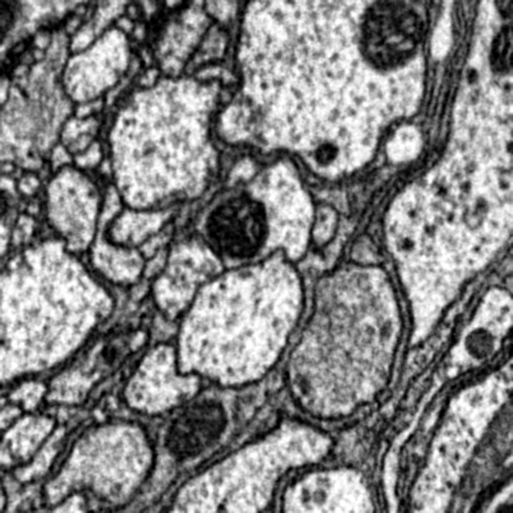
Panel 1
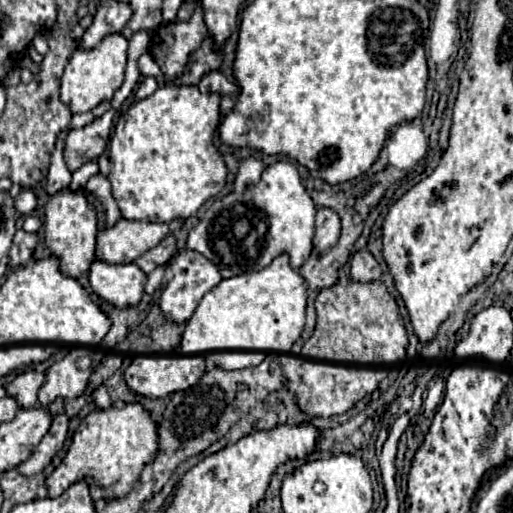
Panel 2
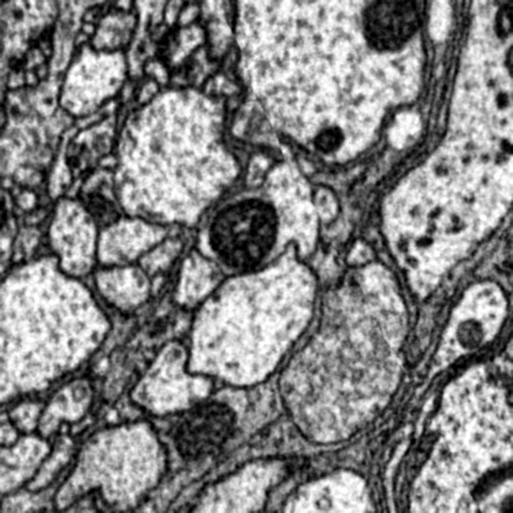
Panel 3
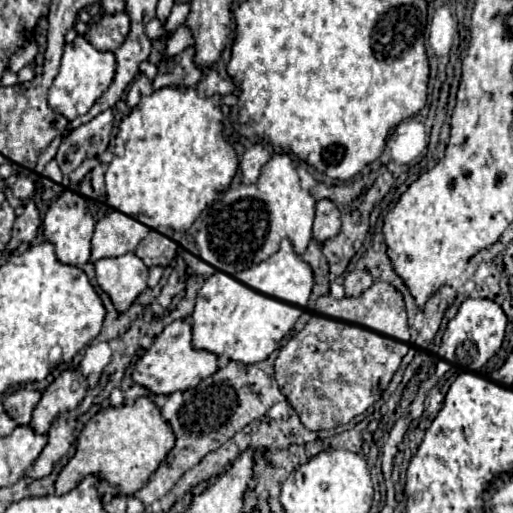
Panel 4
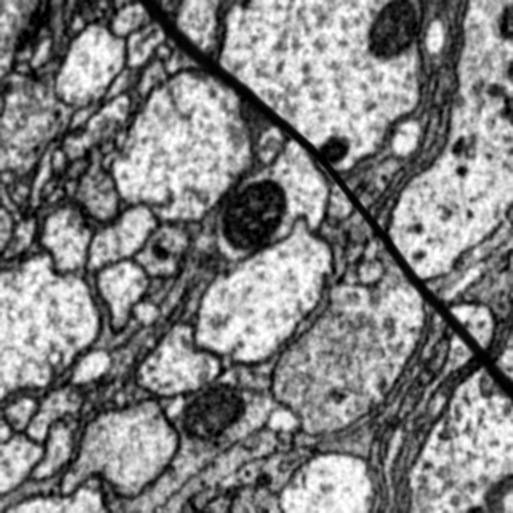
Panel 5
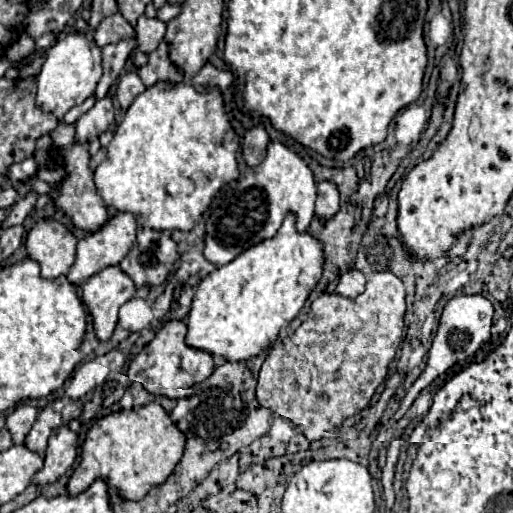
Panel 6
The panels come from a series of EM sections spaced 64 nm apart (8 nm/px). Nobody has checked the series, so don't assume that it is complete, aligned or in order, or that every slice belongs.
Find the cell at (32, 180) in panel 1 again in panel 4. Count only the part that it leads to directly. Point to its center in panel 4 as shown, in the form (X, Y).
(24, 189)

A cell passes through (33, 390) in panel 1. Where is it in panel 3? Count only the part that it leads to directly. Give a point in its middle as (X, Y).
(24, 415)

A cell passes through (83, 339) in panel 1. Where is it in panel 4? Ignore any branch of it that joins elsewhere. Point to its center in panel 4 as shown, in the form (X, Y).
(36, 302)

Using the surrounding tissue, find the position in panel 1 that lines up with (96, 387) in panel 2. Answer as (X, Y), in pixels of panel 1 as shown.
(96, 400)

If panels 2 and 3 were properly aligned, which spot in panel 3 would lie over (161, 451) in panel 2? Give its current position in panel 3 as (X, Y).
(165, 473)

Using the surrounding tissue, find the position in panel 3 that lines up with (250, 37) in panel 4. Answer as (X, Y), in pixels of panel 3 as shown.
(249, 22)

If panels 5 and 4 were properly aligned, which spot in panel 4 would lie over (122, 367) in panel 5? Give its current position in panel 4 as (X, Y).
(122, 362)

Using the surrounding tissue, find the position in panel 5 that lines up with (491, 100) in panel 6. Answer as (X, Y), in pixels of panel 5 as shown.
(489, 109)

